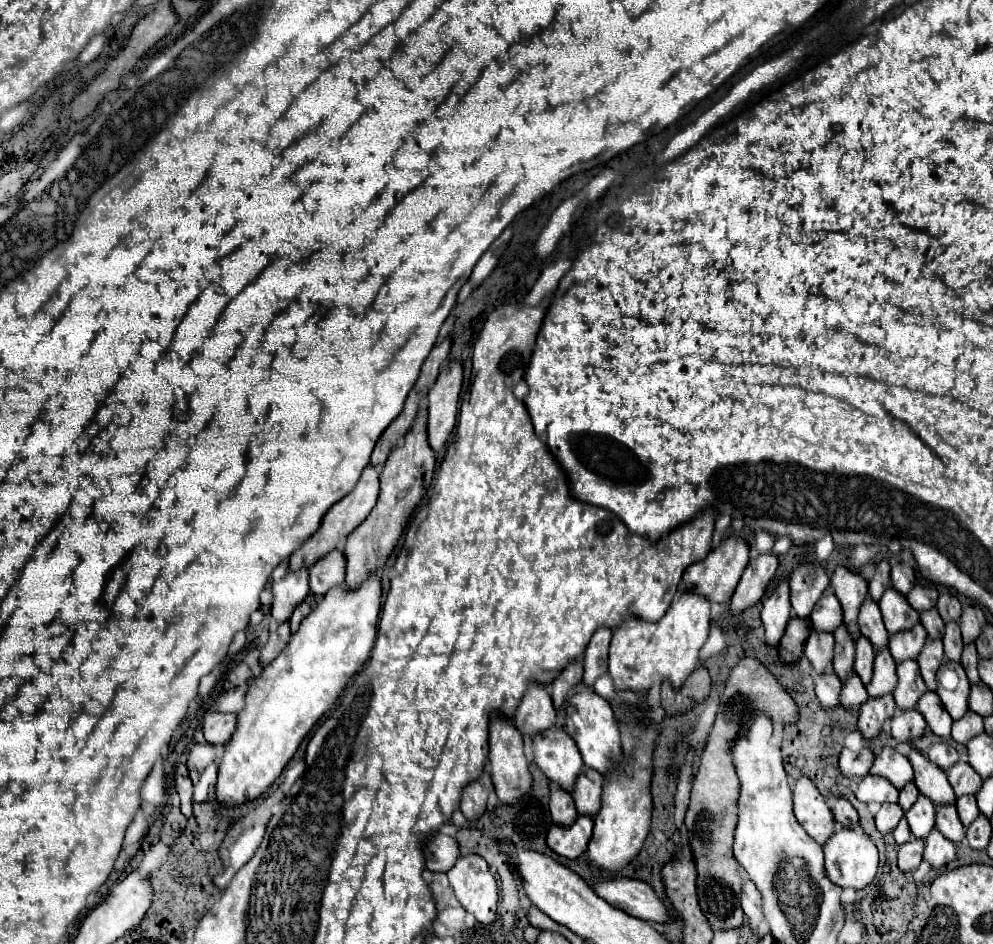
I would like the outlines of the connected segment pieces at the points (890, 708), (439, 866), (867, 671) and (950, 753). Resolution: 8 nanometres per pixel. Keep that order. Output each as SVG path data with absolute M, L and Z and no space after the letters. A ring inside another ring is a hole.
M892 693L882 697L870 697L866 703L860 705L860 719L858 729L866 739L876 737L882 731L882 723L886 717L892 717L896 713L896 703Z
M436 833L432 835L424 845L424 857L426 857L426 869L430 871L448 871L452 863L456 863L460 851L452 837Z
M860 635L860 639L856 639L856 661L854 661L854 671L860 675L860 679L864 683L870 681L872 677L872 667L874 667L874 647L870 643L868 637Z
M946 741L934 743L928 751L928 759L932 759L932 763L940 763L940 767L948 769L958 761L958 751Z

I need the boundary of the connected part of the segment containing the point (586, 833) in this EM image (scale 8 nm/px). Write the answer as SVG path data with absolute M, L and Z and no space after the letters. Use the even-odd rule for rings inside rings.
M578 815L576 821L568 827L552 825L548 831L548 845L562 857L576 859L586 851L586 845L592 837L594 819L590 815Z

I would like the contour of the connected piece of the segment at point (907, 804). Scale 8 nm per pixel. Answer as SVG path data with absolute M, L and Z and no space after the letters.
M910 781L904 789L900 789L900 801L898 803L906 811L906 809L912 807L912 803L916 801L916 797L918 797L918 787L916 787L914 781Z

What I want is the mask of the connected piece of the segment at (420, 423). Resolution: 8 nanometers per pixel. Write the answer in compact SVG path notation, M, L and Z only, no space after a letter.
M422 407L414 419L414 425L404 437L404 443L396 447L384 463L384 469L380 475L380 497L378 497L376 507L366 517L366 521L362 521L348 535L348 541L344 547L344 555L346 555L346 583L344 585L348 589L356 589L364 581L364 577L368 577L370 571L380 571L384 567L388 555L392 553L392 549L396 547L402 535L404 525L408 523L408 517L420 505L424 491L428 491L432 485L436 457L428 443L426 423L428 423L428 411L426 407Z

